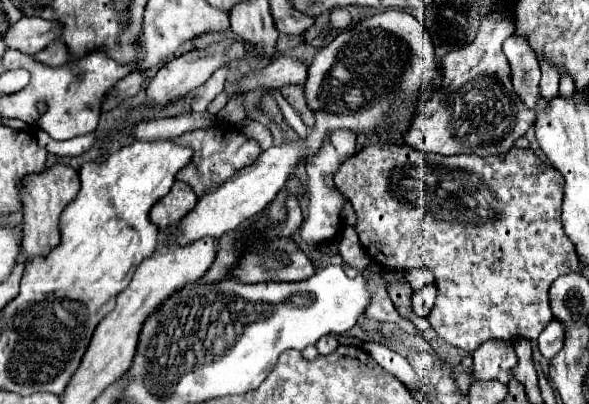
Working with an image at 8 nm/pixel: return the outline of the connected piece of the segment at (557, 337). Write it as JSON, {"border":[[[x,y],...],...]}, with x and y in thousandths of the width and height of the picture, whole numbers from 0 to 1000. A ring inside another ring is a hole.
{"border":[[[942,790],[922,814],[912,849],[915,849],[915,874],[925,889],[935,889],[935,879],[942,879],[949,859],[956,859],[956,819],[949,819],[949,800],[942,800]]]}

